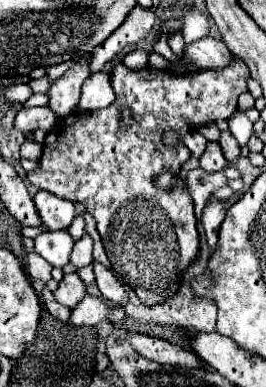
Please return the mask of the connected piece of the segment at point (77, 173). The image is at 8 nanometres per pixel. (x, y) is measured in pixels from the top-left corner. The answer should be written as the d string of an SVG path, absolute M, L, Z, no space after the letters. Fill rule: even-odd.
M234 58L226 68L200 70L182 76L170 70L156 70L152 66L142 70L130 70L122 62L118 62L110 72L110 84L116 92L116 102L104 110L82 114L74 112L60 118L56 126L46 134L38 168L28 172L26 176L28 182L38 190L46 190L60 198L80 202L86 206L86 210L96 218L96 226L102 236L106 254L112 262L112 270L122 280L126 280L126 284L136 292L140 302L144 302L146 306L156 306L170 300L180 288L182 274L188 266L196 262L200 252L194 204L184 180L176 178L176 184L170 192L162 192L152 184L154 174L160 174L162 170L172 170L178 176L180 166L190 158L190 152L184 144L180 144L178 148L164 146L162 132L170 128L184 136L186 132L192 132L192 126L228 120L236 112L238 96L248 90L248 78L250 70L240 58ZM122 108L130 108L134 112L134 124L130 128L122 128L116 122L116 112L120 112Z

